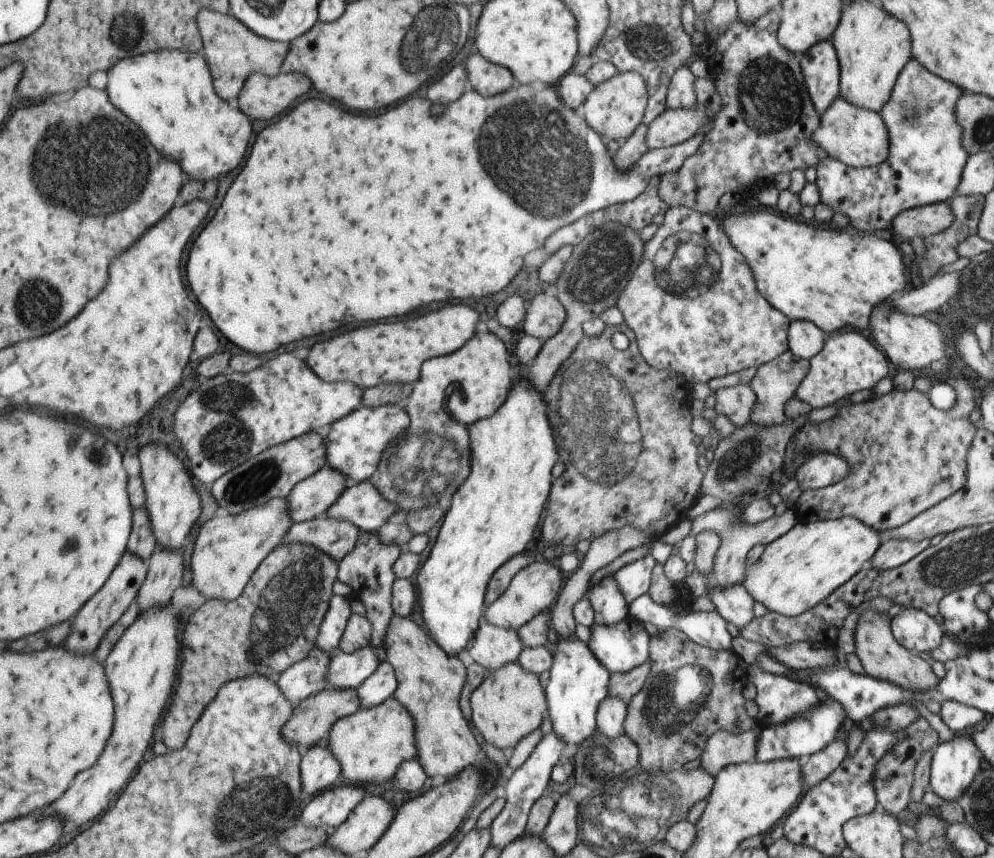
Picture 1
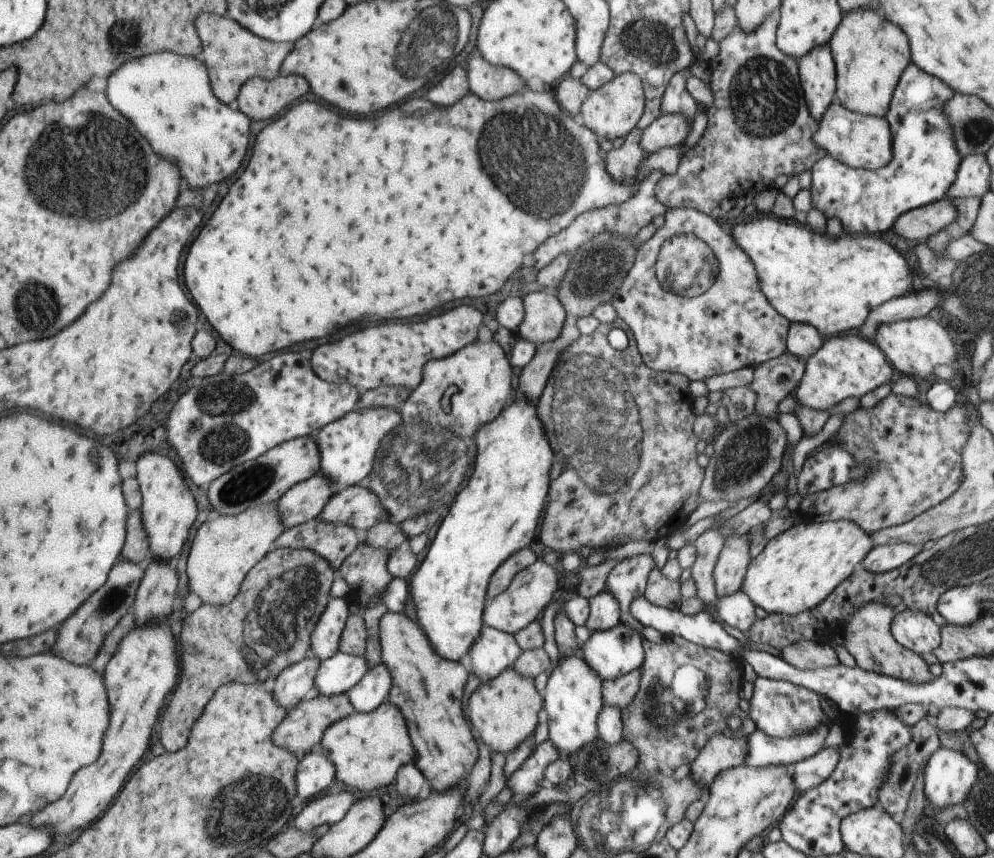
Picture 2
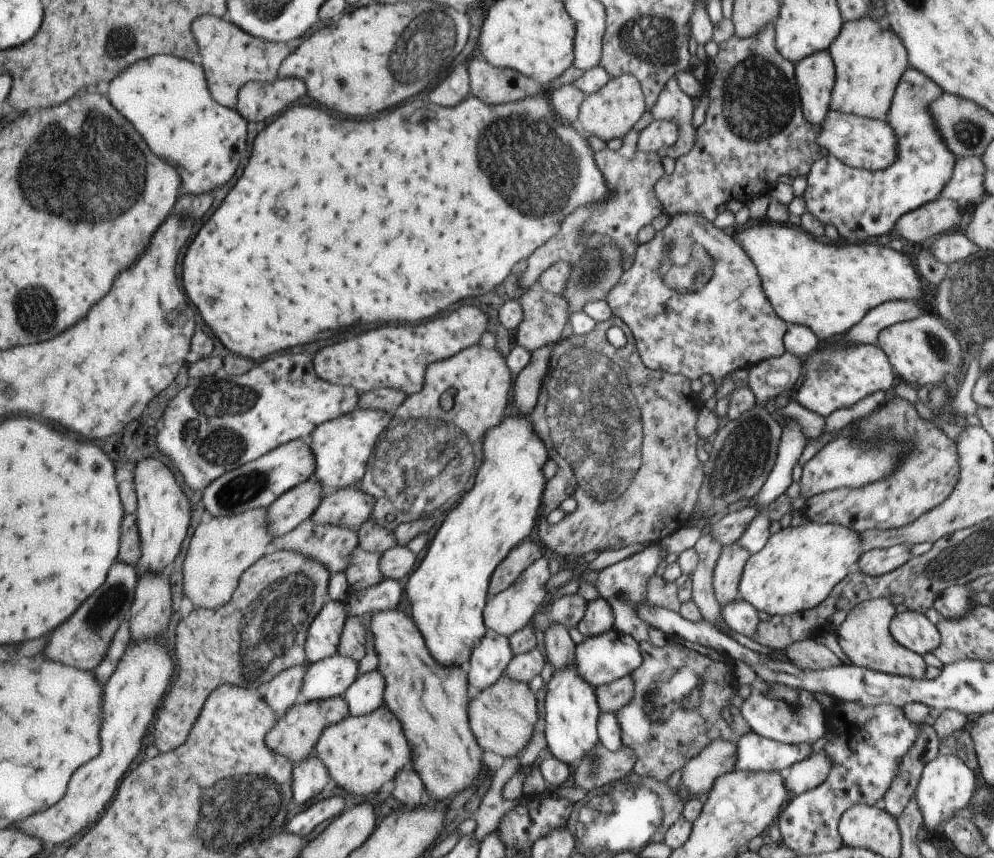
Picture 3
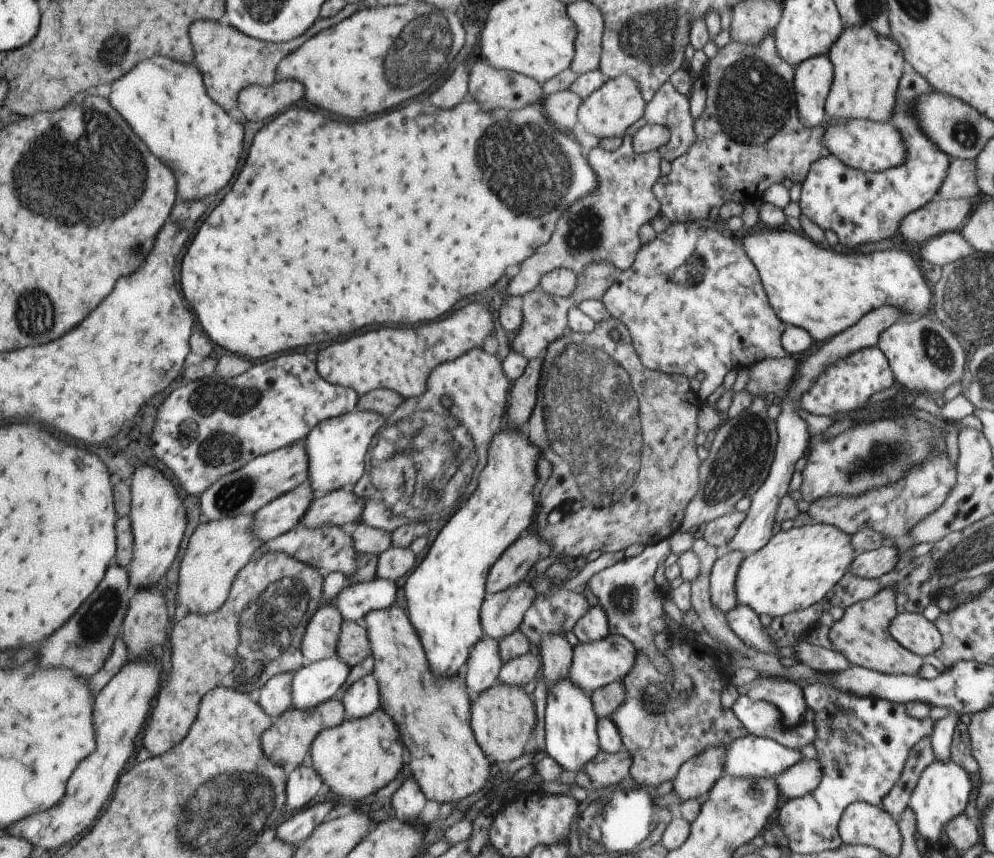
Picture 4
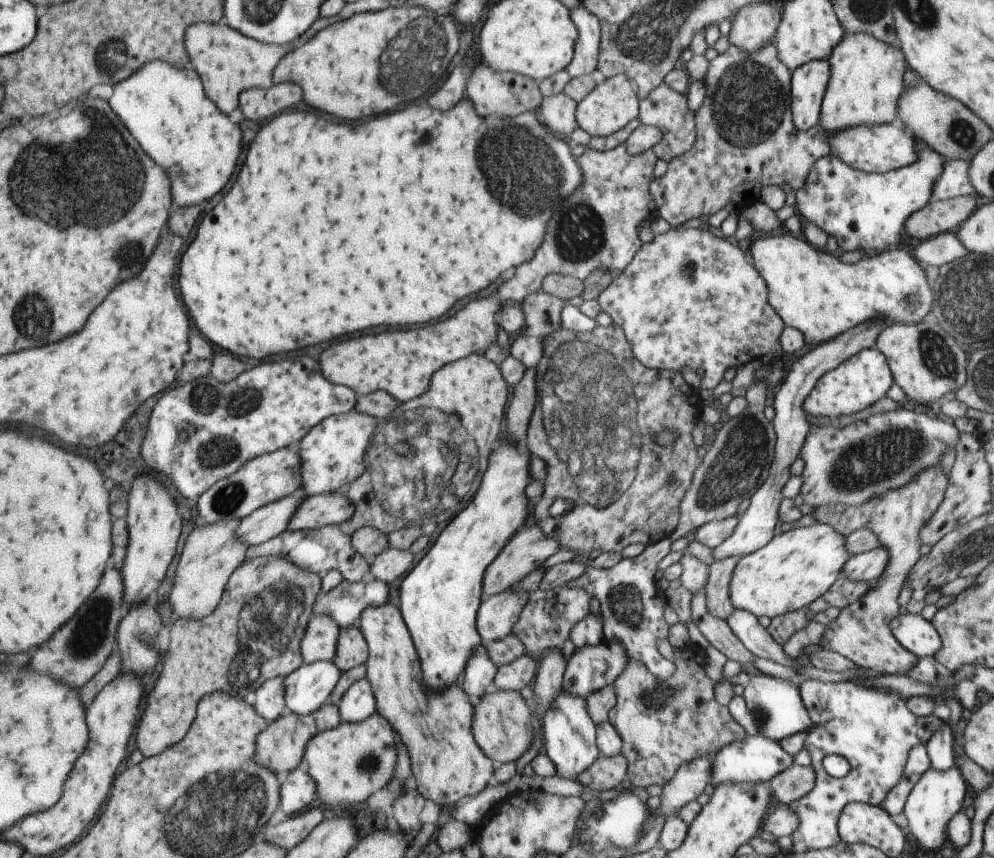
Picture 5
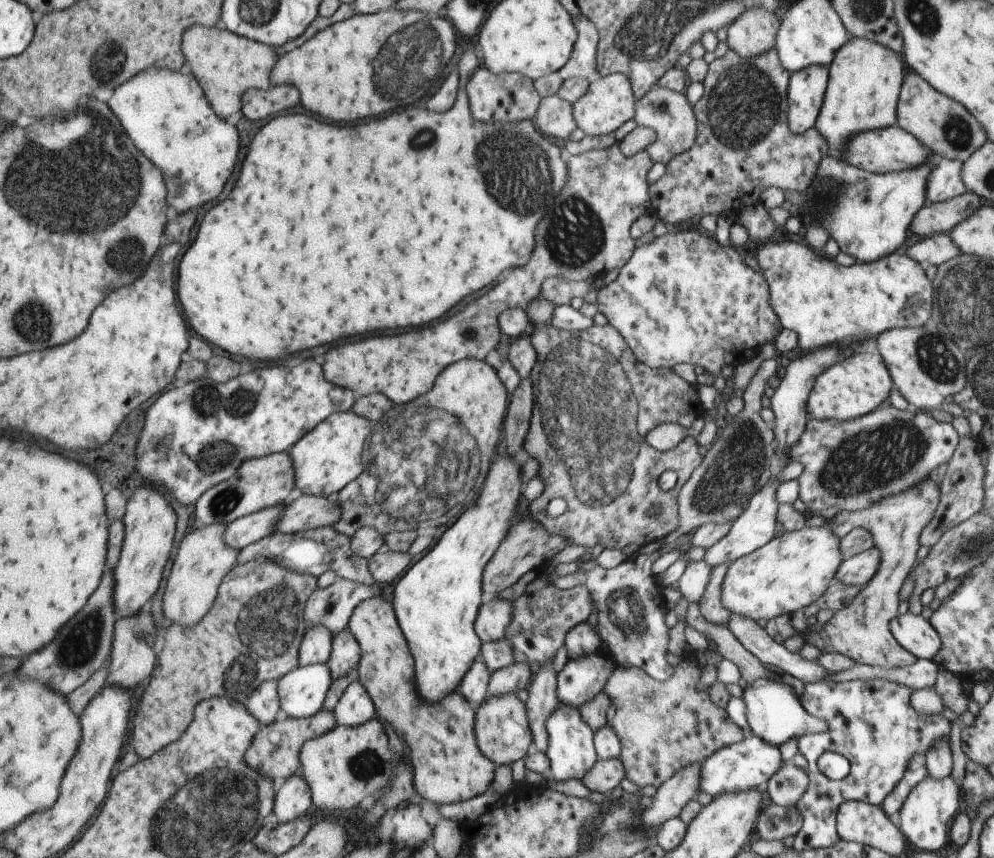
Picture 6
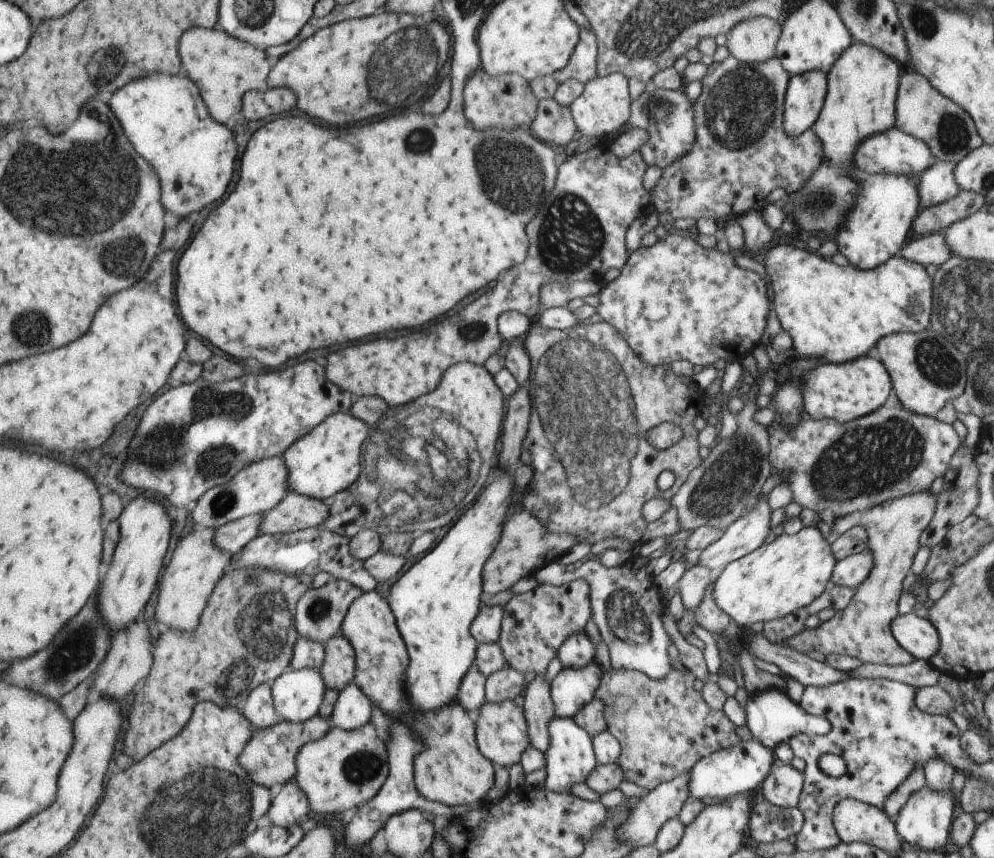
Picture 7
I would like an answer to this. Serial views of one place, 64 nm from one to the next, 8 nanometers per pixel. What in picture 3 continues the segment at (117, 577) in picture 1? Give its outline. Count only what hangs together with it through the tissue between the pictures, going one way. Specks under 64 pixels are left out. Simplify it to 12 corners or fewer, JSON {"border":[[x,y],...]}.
{"border":[[118,560],[46,656],[96,671],[133,611],[142,577]]}

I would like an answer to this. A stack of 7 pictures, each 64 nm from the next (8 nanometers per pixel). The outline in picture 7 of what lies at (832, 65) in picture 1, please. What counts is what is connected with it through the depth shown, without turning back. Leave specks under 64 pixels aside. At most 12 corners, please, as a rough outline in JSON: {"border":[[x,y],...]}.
{"border":[[828,74],[794,75],[785,92],[784,128],[804,134],[820,118]]}

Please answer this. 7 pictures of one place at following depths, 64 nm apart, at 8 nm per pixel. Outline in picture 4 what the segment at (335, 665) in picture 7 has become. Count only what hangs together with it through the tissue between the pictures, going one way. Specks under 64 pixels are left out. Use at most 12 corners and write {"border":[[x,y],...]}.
{"border":[[345,620],[337,653],[352,667],[372,653],[368,628]]}

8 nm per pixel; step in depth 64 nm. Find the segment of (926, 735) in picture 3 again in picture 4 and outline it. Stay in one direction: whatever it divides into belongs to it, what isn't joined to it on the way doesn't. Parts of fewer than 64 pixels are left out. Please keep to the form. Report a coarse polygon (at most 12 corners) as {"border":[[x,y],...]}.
{"border":[[930,735],[912,746],[880,806],[900,816],[922,771],[936,760]]}

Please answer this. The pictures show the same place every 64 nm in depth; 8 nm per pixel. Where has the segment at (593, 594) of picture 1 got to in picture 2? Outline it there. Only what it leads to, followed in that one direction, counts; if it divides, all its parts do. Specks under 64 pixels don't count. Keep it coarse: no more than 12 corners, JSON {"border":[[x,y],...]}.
{"border":[[610,590],[590,598],[592,610],[585,625],[608,630],[620,624],[620,604]]}

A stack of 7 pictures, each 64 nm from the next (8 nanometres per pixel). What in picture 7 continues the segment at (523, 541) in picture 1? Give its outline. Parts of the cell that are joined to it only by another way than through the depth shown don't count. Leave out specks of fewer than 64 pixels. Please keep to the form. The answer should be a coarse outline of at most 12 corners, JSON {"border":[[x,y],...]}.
{"border":[[512,500],[477,502],[390,588],[416,712],[454,702],[476,660],[482,566]]}

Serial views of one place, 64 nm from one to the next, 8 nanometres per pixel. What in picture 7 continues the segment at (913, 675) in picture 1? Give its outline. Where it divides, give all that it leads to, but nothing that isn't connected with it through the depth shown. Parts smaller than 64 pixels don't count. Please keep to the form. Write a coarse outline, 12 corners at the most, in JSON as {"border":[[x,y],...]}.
{"border":[[929,490],[836,518],[868,530],[874,566],[853,600],[784,645],[900,666],[902,582],[937,512]]}

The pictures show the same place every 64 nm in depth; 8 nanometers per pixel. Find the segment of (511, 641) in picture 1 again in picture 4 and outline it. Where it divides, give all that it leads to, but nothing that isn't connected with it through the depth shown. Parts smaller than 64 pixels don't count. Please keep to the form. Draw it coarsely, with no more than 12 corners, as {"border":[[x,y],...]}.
{"border":[[484,636],[470,655],[466,684],[475,697],[499,680],[500,639]]}

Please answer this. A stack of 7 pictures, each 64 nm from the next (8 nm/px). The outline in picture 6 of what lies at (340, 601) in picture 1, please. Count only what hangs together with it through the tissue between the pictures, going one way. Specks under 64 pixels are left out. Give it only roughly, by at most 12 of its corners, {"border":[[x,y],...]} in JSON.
{"border":[[324,624],[309,628],[301,666],[329,663],[336,634]]}

